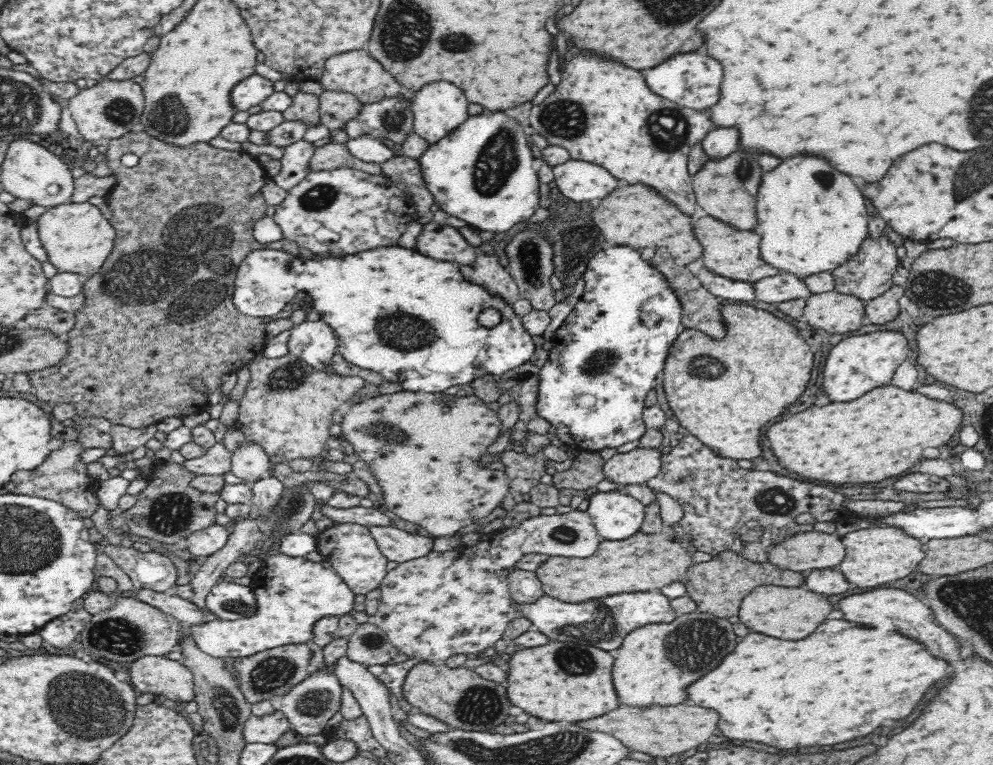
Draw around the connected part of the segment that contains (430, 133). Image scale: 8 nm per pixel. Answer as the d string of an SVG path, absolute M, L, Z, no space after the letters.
M450 82L427 84L419 91L407 93L414 112L414 130L418 136L427 140L430 145L452 134L468 118L468 100L462 90Z

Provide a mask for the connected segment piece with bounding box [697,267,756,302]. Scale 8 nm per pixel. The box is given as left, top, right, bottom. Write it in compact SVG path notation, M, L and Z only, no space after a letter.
M706 267L699 271L697 277L704 288L707 288L714 296L728 298L728 300L740 300L740 302L756 300L754 283L714 275Z

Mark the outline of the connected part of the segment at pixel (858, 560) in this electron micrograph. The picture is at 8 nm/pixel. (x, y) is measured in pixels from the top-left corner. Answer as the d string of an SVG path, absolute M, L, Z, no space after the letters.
M878 526L856 530L840 537L845 546L846 558L840 564L840 572L844 572L846 580L856 584L858 588L876 588L886 582L900 580L918 569L925 557L923 540L906 536L906 532L896 527Z

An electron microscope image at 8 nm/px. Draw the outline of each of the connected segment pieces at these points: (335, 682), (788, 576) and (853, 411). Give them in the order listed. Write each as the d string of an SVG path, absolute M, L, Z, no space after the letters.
M334 639L326 644L323 647L326 670L318 670L309 674L306 680L293 686L282 698L280 711L290 721L291 730L301 734L302 737L321 734L328 720L340 710L344 686L340 684L335 672L338 660L346 655L347 646L348 639Z
M733 550L720 552L710 561L696 563L690 567L685 576L688 577L688 581L685 583L687 594L696 602L697 610L718 616L718 618L738 616L738 608L740 608L742 598L748 596L756 586L778 584L778 586L794 587L802 586L805 580L804 575L800 572L782 570L770 562L760 564L740 556Z
M882 385L868 392L866 396L846 402L846 404L828 404L828 406L814 406L800 414L794 414L766 432L770 440L770 450L778 458L780 466L788 468L794 474L824 480L824 482L876 482L886 480L890 476L904 474L914 464L918 464L922 450L936 448L946 444L952 434L958 430L962 421L962 414L951 402L930 400L922 394L904 392L897 386Z

